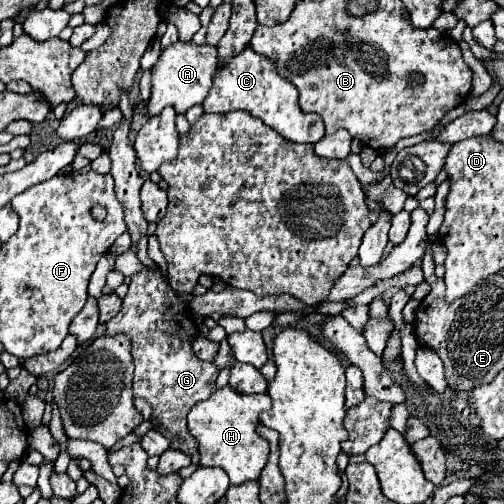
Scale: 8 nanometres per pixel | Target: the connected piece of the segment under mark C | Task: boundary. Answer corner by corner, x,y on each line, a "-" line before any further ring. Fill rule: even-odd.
251,46
217,66
209,96
203,100
203,108
205,112
245,110
251,116
263,120
269,128
277,130
277,134
281,134
289,142
315,144
325,134
321,118
317,118
317,114
305,114
297,106
297,88
289,80
279,76
271,58
257,54

